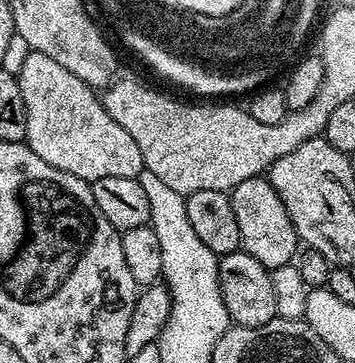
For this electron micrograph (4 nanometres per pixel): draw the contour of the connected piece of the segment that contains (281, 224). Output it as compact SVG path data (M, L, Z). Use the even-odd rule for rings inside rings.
M267 177L242 180L230 192L234 216L238 219L238 232L242 250L258 261L269 272L287 266L297 257L298 239L296 229L282 204L282 196L272 187Z

